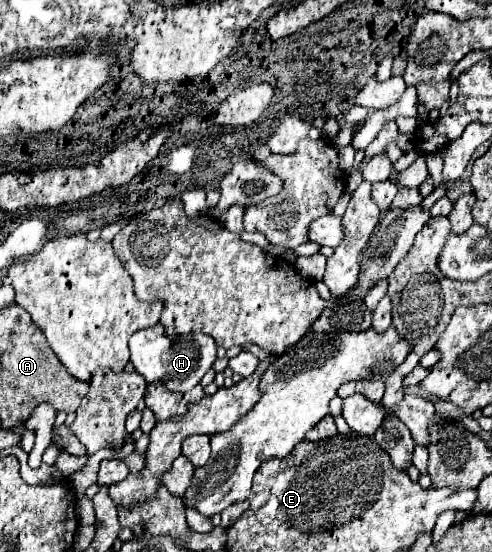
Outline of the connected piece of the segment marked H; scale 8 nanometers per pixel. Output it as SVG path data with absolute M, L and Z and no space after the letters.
M159 324L135 332L135 336L131 336L129 340L129 350L131 350L131 364L147 382L161 380L173 394L189 392L191 388L195 388L217 358L217 344L211 336L189 334L169 340L167 336L163 336L163 328Z

